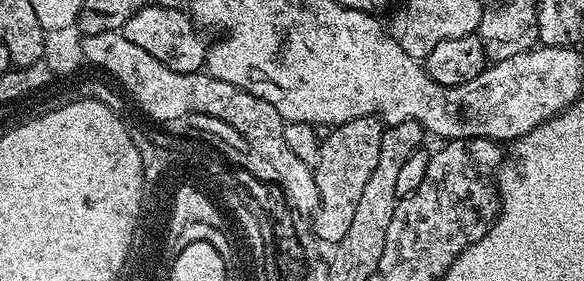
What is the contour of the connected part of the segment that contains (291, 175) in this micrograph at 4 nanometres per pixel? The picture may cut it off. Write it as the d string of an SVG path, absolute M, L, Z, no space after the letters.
M122 31L99 32L99 34L83 36L81 42L84 59L89 64L91 62L93 65L107 70L115 79L119 80L128 92L126 95L128 97L131 95L139 103L139 108L145 115L152 116L155 120L183 120L186 116L212 116L213 119L228 124L247 143L248 150L256 156L254 160L246 162L246 169L259 180L279 185L283 189L287 204L296 213L299 211L301 215L307 217L314 213L319 204L315 173L312 168L305 166L305 162L301 162L301 158L297 158L297 154L293 154L293 150L289 150L289 146L285 143L283 116L277 114L277 110L273 110L273 106L269 106L269 102L265 102L265 98L257 98L229 82L221 82L221 78L213 78L206 70L198 72L169 70L169 66L161 66L161 62L157 62L157 58L153 58L153 54L145 54L145 50L141 50L141 46L136 46L134 42L130 42L129 38L125 38Z

